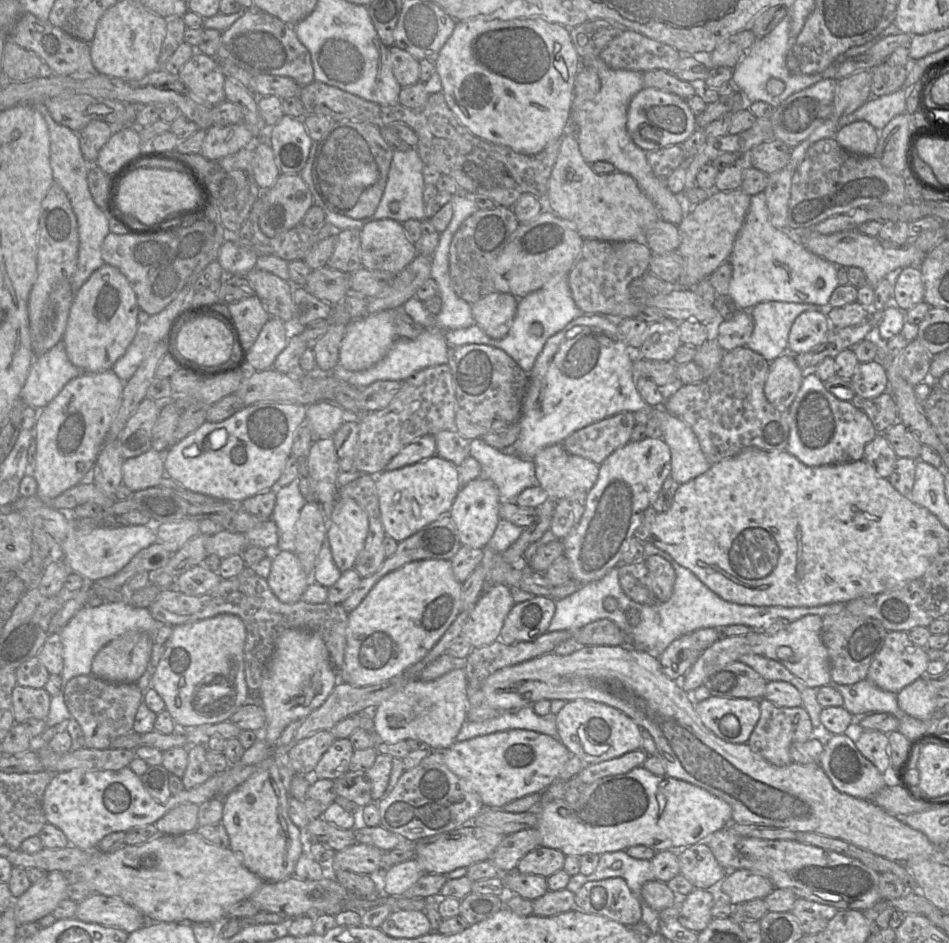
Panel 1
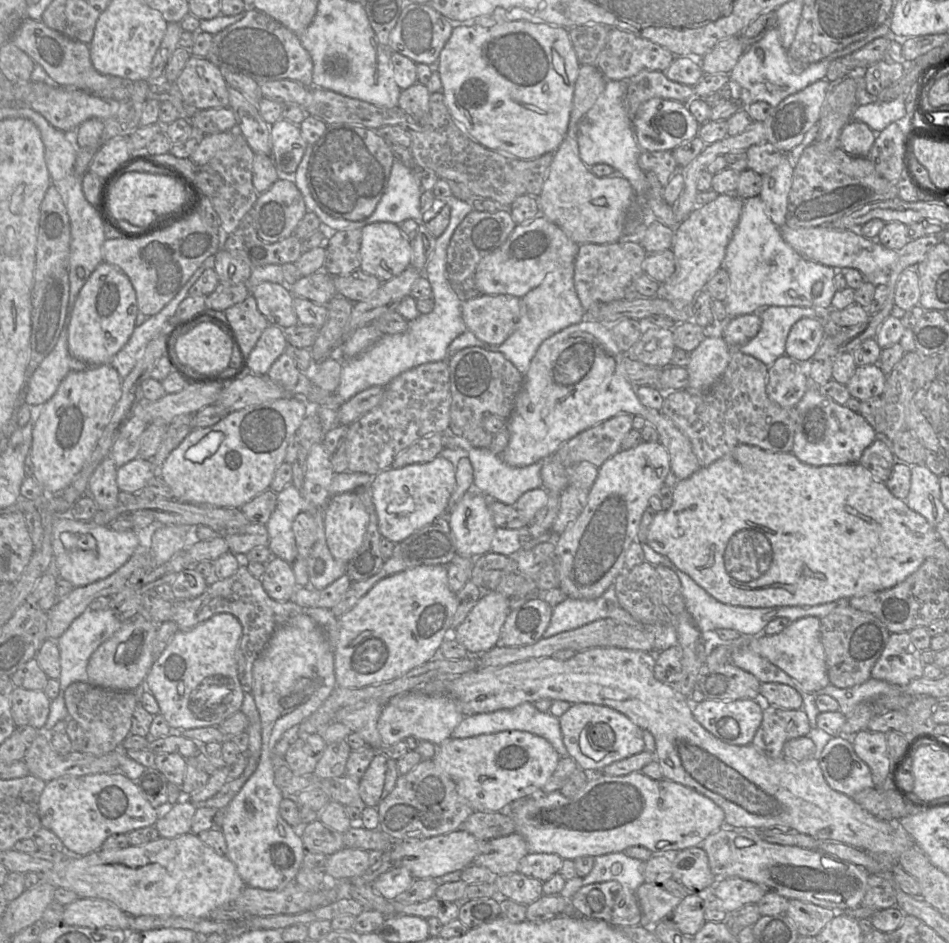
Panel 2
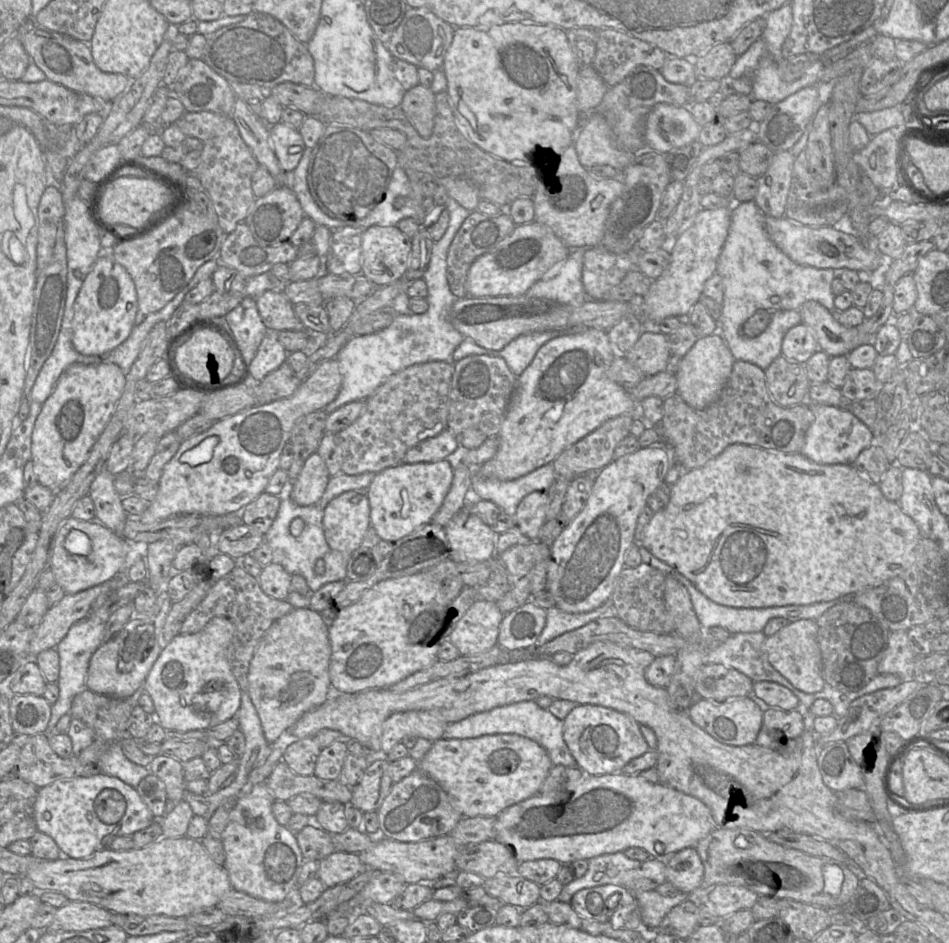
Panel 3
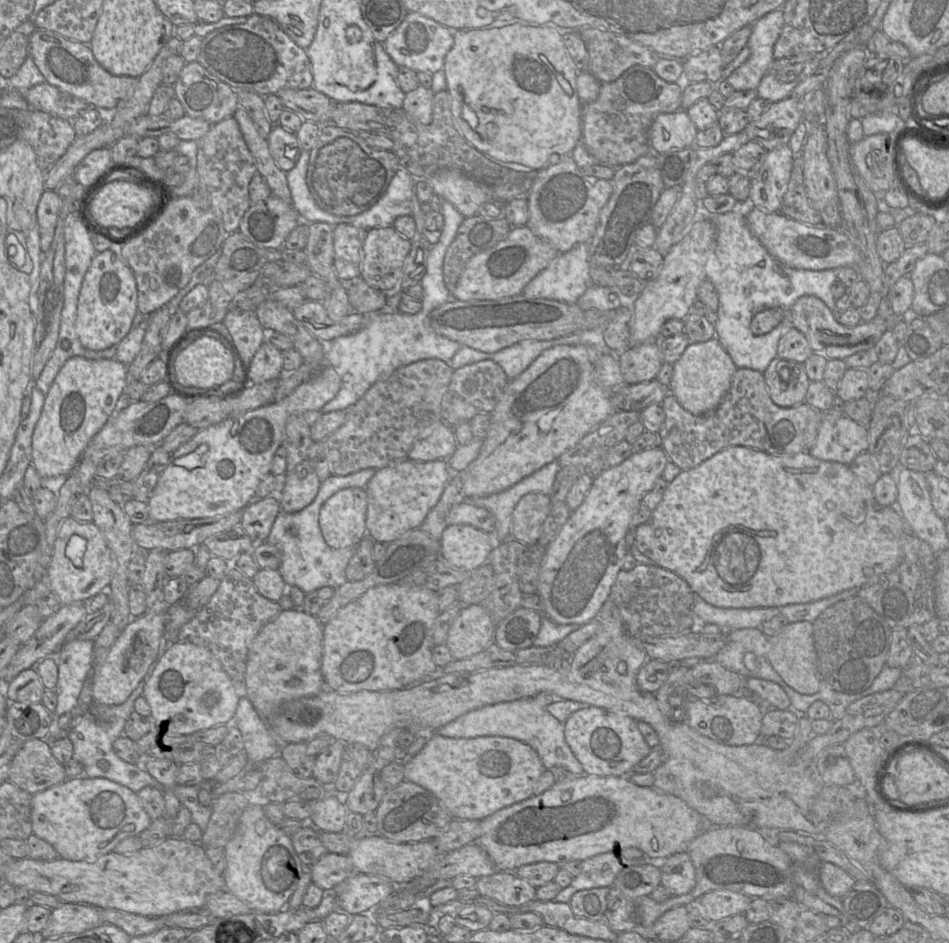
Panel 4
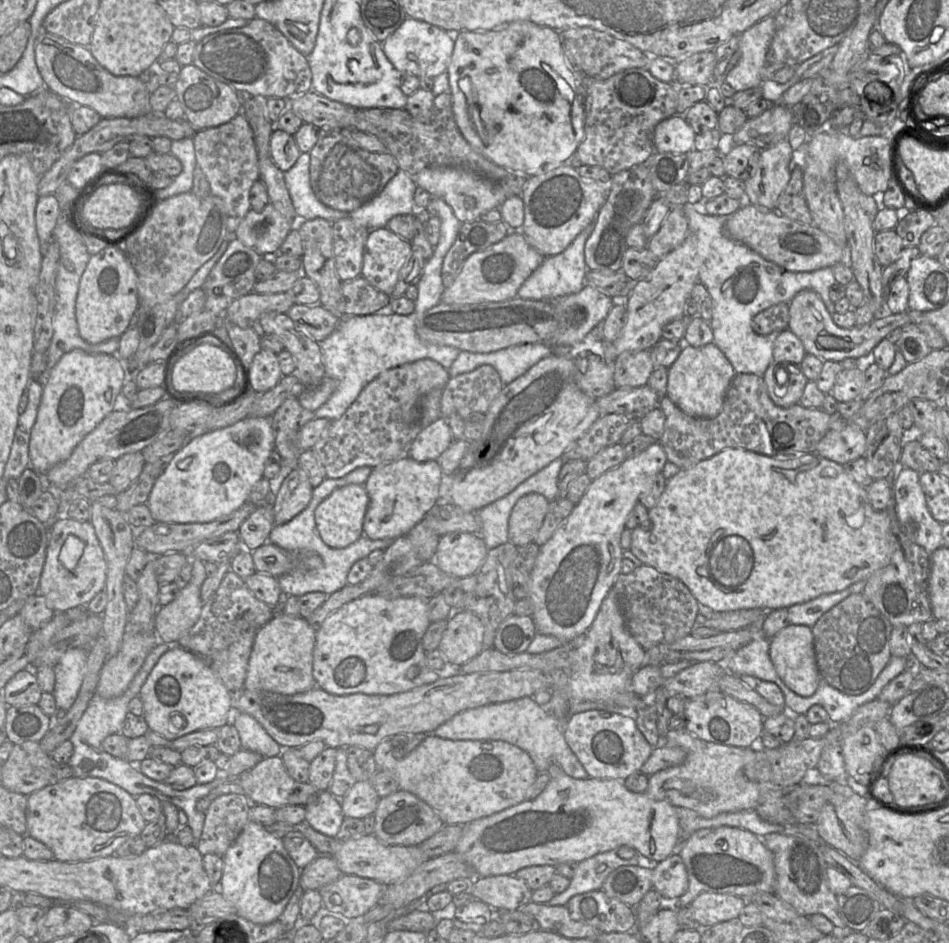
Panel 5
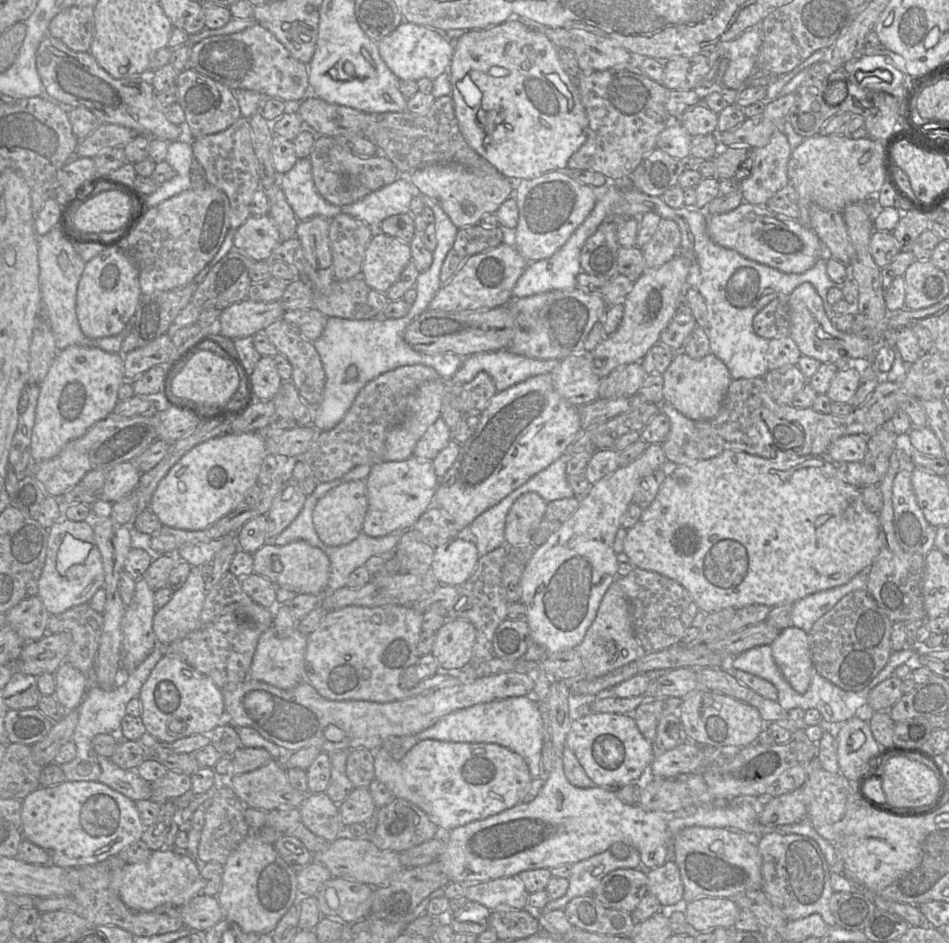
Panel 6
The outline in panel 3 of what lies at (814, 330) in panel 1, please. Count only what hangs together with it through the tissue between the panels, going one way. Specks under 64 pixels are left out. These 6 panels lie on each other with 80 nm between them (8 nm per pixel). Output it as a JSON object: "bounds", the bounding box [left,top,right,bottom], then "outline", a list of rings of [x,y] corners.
{"bounds":[782,323,819,363],"outline":[[[803,323],[793,326],[782,341],[782,356],[799,363],[806,361],[819,350],[812,329]]]}

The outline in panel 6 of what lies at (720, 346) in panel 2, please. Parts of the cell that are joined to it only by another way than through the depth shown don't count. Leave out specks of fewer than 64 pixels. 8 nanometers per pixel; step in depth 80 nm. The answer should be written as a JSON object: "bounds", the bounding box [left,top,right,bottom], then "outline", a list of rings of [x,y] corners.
{"bounds":[662,350,733,420],"outline":[[[683,350],[675,352],[671,364],[662,375],[664,401],[692,420],[711,420],[718,416],[733,380],[727,366],[713,353],[693,359]]]}

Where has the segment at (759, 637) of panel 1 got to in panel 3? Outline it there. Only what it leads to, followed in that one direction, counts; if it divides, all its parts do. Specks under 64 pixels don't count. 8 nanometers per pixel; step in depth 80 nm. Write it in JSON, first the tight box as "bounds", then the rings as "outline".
{"bounds":[764,619,826,693],"outline":[[[800,619],[796,622],[790,622],[774,635],[766,637],[764,641],[764,651],[770,664],[794,687],[804,693],[819,692],[826,683],[822,674],[822,656],[817,633],[817,621]]]}

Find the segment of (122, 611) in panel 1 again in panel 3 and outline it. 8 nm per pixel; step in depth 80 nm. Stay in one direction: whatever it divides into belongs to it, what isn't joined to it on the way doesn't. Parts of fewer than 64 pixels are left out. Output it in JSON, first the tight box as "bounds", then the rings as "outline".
{"bounds":[47,616,105,734],"outline":[[[87,616],[71,626],[67,635],[57,645],[59,655],[60,672],[57,681],[59,687],[59,698],[51,705],[51,717],[48,723],[47,734],[55,732],[59,719],[71,711],[74,697],[87,689],[87,672],[92,655],[104,642],[105,625],[95,616]]]}

